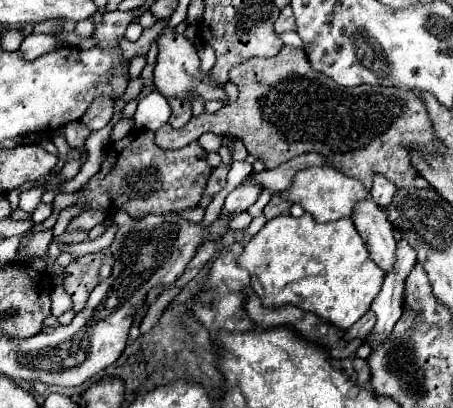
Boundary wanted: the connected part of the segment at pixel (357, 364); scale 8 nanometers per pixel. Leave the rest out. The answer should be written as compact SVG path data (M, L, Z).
M354 358L354 370L356 370L356 382L360 382L362 386L368 386L368 382L370 382L368 362L362 358Z

